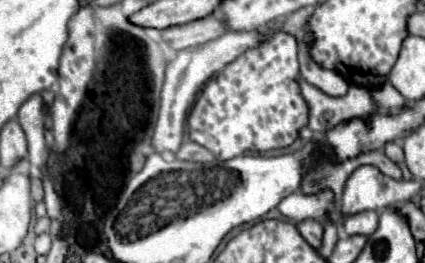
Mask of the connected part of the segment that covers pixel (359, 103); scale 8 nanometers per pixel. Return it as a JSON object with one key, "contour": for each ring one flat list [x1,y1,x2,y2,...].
{"contour":[[300,80,300,86,302,86,302,96,310,108,310,122,308,122,310,130,326,132,340,122,352,118,366,118,376,112,376,106,368,90,362,86,350,86,348,94,340,98,332,98,304,80]]}

